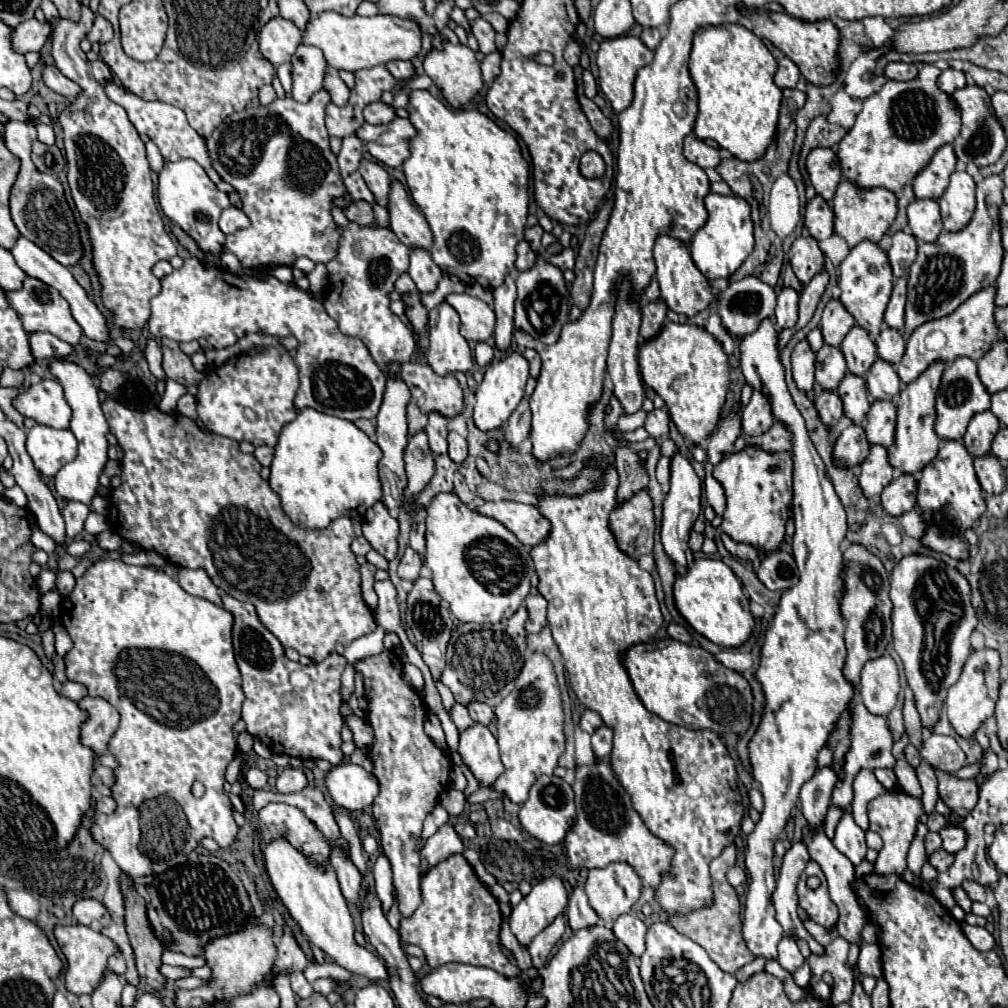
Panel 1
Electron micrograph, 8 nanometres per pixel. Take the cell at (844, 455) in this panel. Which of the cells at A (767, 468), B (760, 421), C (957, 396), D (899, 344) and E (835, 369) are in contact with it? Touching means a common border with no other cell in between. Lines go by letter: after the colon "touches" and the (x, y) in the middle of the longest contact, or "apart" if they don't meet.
A: apart
B: apart
C: apart
D: apart
E: apart

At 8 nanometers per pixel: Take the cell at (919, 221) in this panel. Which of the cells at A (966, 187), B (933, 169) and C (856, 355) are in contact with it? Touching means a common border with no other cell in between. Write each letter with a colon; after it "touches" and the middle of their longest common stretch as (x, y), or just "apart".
A: touches (940, 214)
B: touches (926, 198)
C: apart

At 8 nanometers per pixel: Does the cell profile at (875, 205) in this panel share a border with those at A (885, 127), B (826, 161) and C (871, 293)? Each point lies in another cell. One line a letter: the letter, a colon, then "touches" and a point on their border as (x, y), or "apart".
A: touches (870, 187)
B: touches (836, 189)
C: touches (864, 239)

